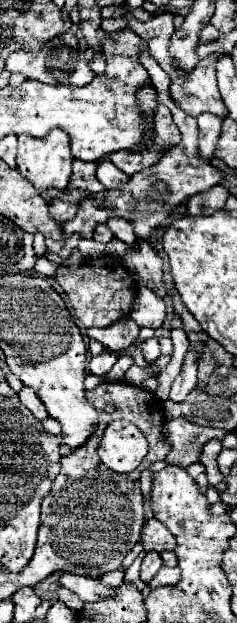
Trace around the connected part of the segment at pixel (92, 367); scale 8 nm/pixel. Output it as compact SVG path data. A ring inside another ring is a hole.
M103 351L101 357L93 357L93 361L89 361L89 371L91 371L93 375L105 377L105 375L111 371L111 367L115 365L115 361L117 361L117 355L115 355L115 353Z

